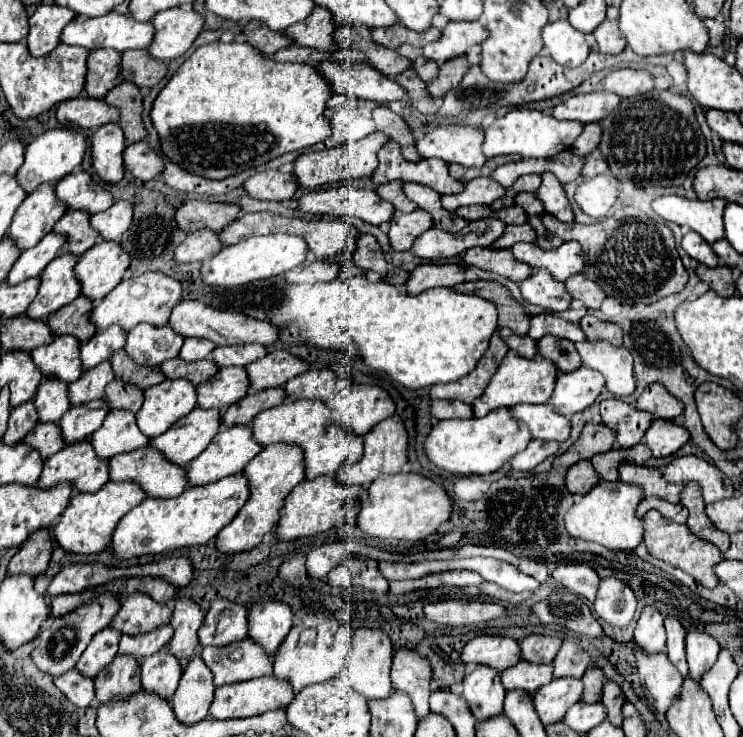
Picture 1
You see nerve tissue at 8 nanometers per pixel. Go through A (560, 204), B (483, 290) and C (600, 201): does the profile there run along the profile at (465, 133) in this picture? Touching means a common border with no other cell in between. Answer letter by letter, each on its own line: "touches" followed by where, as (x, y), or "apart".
A: apart
B: apart
C: apart

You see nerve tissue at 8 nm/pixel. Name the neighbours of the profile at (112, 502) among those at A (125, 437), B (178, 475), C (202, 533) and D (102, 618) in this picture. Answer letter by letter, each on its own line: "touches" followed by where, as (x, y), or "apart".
A: apart
B: touches (133, 481)
C: touches (122, 518)
D: apart

